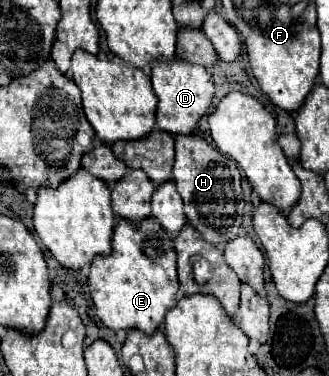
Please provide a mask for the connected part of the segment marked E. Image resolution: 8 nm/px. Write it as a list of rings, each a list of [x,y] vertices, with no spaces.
[[[119,219],[115,233],[113,233],[113,253],[107,257],[97,257],[91,263],[91,273],[89,273],[91,299],[95,303],[101,323],[113,331],[139,329],[147,335],[153,335],[159,329],[159,325],[163,323],[165,313],[177,305],[179,281],[177,281],[175,265],[177,265],[177,257],[175,257],[173,241],[161,229],[157,219],[143,219],[137,223]]]

